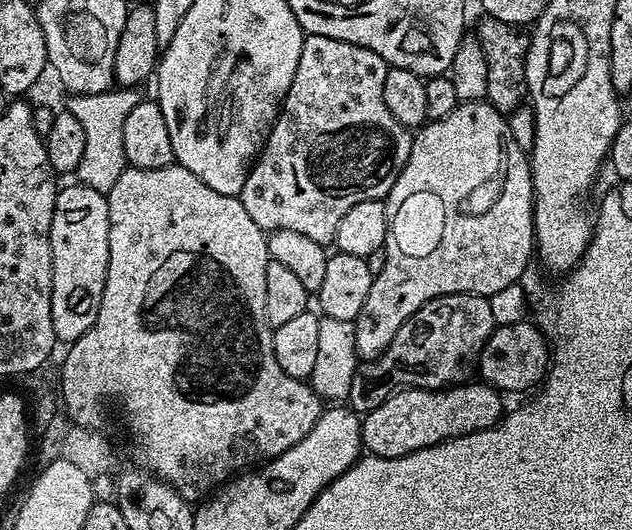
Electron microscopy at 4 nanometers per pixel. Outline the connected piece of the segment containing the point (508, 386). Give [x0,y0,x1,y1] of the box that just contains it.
[476,321,552,392]

